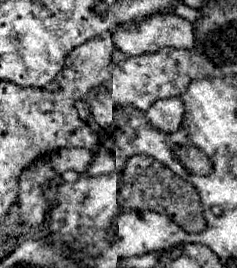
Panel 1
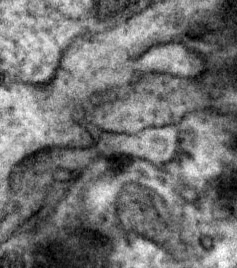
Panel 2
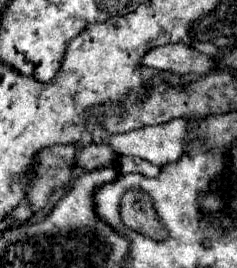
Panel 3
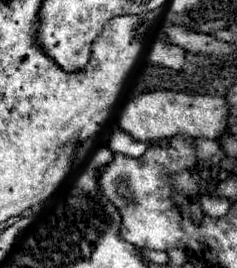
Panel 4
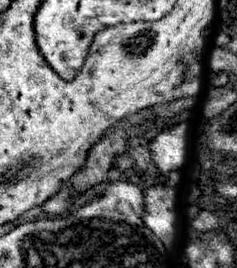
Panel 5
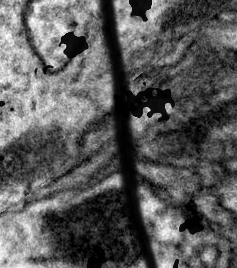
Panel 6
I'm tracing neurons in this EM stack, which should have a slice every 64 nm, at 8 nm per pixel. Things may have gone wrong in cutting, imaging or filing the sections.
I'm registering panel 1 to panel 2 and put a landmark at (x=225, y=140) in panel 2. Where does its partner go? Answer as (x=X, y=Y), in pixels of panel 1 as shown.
(x=231, y=109)

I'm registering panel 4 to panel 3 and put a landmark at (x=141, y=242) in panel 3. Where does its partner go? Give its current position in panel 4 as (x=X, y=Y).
(x=128, y=217)

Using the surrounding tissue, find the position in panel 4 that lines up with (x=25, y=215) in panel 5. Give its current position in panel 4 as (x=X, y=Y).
(x=32, y=206)

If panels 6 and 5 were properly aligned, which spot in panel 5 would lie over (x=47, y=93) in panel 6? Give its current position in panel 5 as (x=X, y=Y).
(x=62, y=103)

